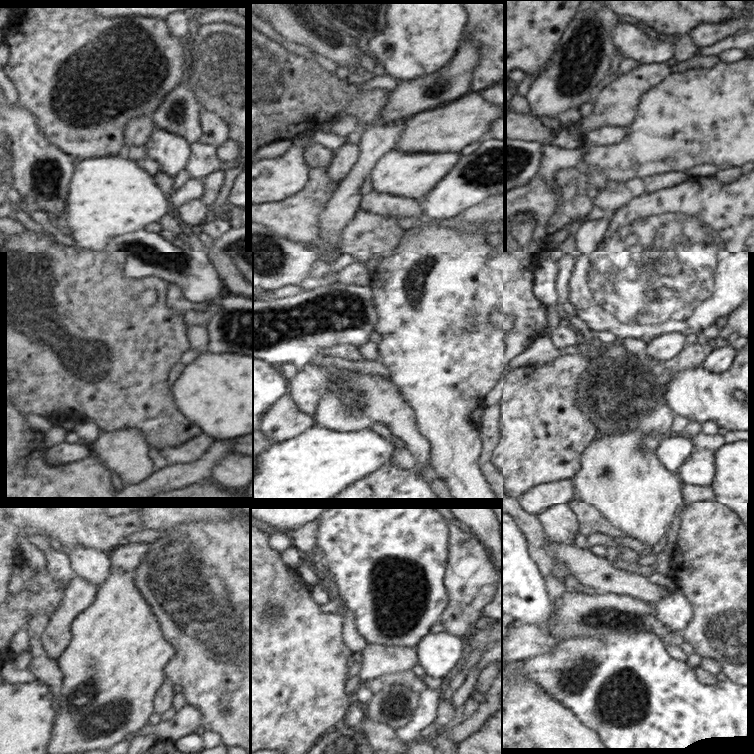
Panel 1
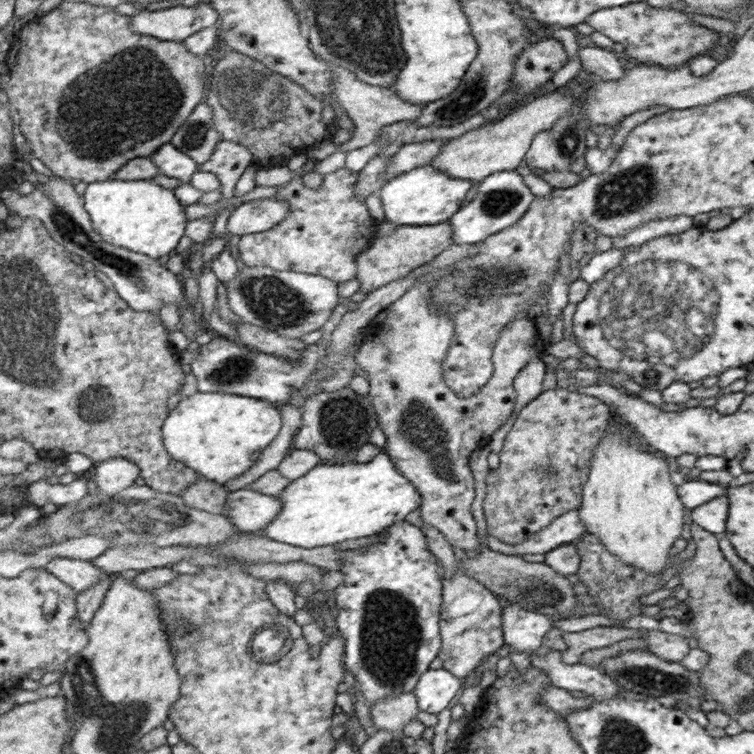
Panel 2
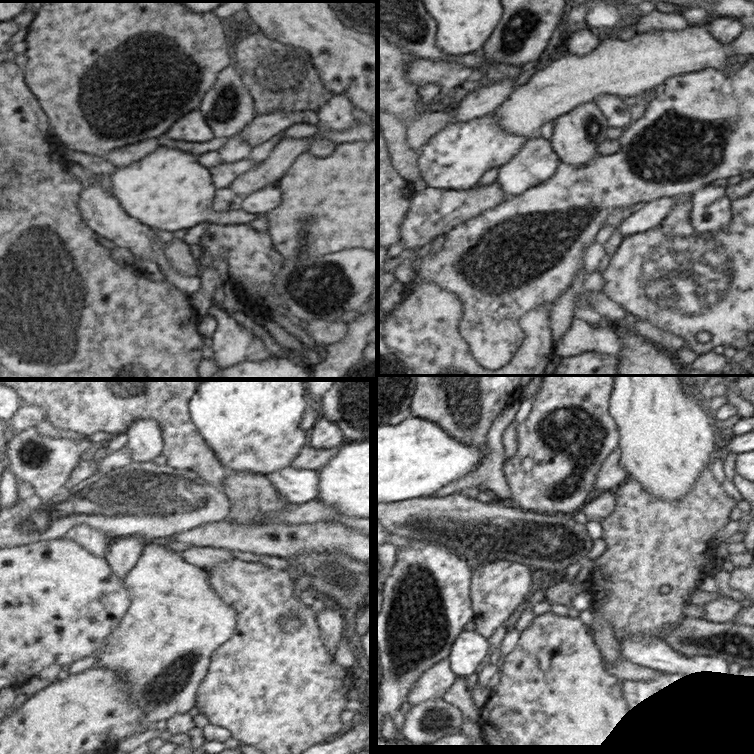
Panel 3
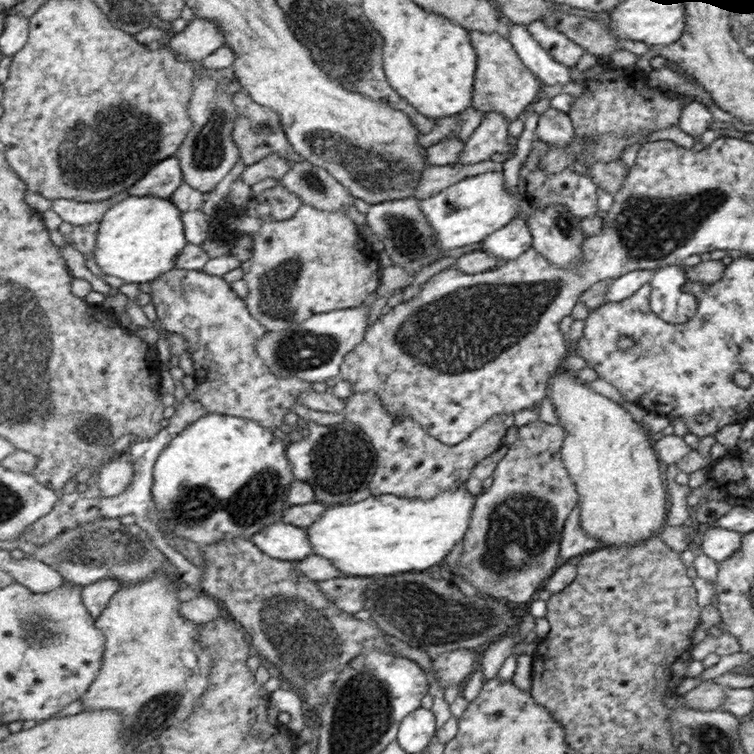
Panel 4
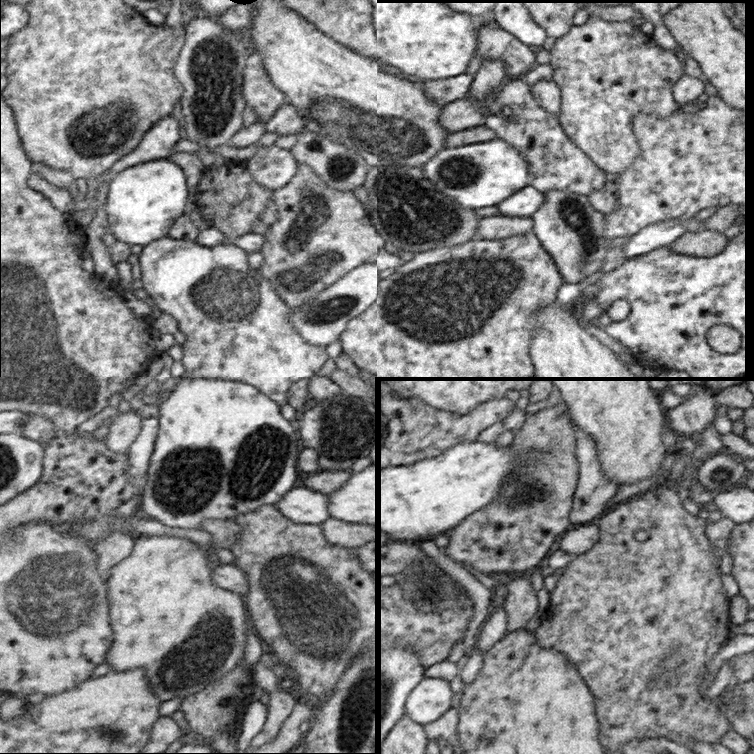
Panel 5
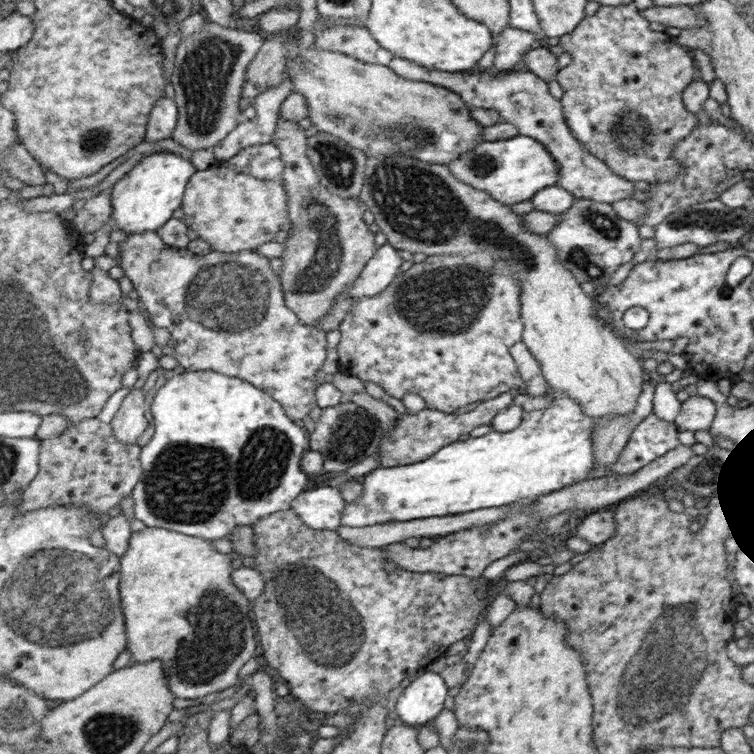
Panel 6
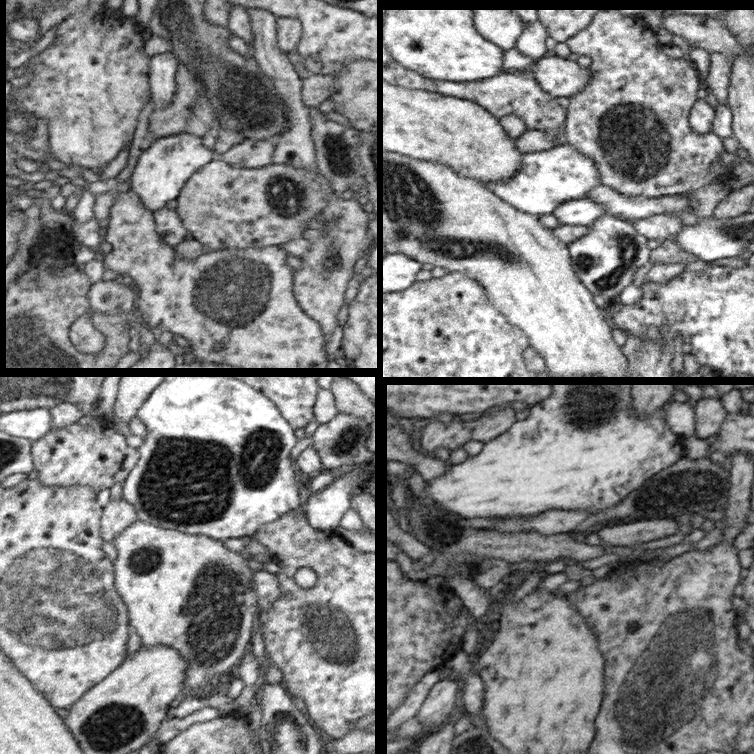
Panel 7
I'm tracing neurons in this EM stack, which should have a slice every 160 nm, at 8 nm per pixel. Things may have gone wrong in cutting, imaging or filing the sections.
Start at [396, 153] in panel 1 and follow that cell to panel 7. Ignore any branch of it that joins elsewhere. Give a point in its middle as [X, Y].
[547, 179]

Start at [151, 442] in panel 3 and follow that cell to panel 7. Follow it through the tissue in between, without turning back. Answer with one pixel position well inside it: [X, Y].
[137, 385]

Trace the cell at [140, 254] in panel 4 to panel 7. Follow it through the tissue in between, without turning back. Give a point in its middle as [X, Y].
[163, 171]

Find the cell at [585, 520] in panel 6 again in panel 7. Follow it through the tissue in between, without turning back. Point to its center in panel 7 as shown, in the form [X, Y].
[621, 536]

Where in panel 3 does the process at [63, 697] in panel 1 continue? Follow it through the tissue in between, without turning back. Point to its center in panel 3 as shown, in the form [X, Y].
[166, 646]

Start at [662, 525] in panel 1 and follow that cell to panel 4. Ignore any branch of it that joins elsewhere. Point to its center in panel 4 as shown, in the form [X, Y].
[615, 471]

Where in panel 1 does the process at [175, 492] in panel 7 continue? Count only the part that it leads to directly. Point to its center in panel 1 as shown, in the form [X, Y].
[229, 395]

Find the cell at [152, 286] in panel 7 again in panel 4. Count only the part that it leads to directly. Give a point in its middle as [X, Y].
[222, 337]

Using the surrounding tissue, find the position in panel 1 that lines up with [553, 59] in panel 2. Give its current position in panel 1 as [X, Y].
[549, 21]

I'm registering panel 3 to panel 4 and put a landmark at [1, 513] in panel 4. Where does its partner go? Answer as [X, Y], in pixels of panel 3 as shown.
[33, 464]

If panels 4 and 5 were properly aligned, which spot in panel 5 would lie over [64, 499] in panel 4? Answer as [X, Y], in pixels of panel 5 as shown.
[68, 468]

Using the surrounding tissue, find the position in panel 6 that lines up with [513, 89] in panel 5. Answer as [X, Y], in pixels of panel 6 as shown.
[522, 86]

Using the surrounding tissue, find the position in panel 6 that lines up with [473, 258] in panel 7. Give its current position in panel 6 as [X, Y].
[467, 249]

